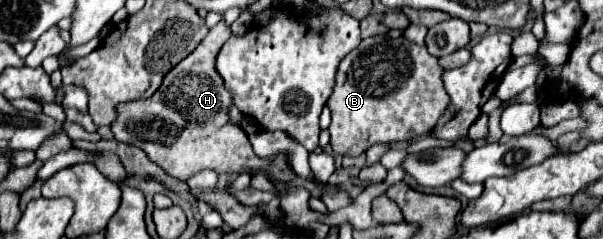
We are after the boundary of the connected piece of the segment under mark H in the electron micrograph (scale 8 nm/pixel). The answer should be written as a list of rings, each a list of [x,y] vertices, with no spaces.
[[[224,22],[216,24],[204,42],[164,76],[160,88],[150,98],[118,104],[112,134],[118,142],[142,148],[154,164],[182,182],[204,168],[212,168],[218,174],[262,168],[272,172],[276,180],[290,182],[296,176],[286,160],[258,158],[246,132],[238,124],[230,122],[228,110],[232,106],[232,92],[226,88],[222,76],[216,70],[218,50],[230,36],[232,32]]]

